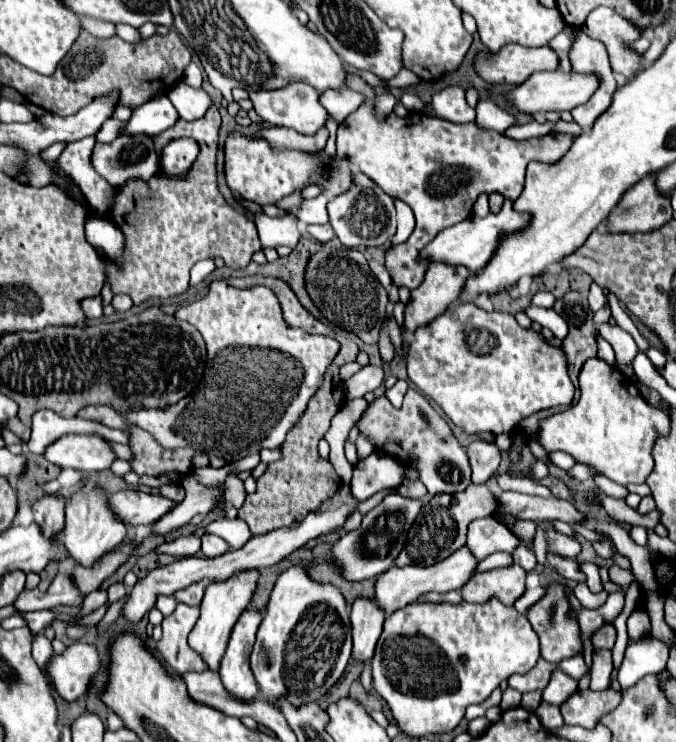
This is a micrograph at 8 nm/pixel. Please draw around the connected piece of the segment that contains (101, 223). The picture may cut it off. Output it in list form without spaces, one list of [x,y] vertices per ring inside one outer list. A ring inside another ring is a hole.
[[[90,220],[86,224],[86,238],[96,248],[102,248],[106,254],[118,256],[122,250],[122,232],[116,228],[116,224],[108,220]]]

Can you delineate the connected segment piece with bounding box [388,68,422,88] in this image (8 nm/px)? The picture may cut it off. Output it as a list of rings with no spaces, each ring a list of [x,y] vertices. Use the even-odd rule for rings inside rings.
[[[404,68],[404,72],[400,72],[396,78],[388,80],[388,86],[396,86],[396,88],[414,88],[414,86],[420,84],[420,82],[422,82],[422,80],[420,80],[412,70],[406,72],[406,68]]]

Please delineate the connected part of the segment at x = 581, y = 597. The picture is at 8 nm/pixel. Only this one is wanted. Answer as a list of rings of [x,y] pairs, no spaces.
[[[578,583],[573,591],[580,604],[591,610],[601,607],[608,596],[608,593],[604,590],[599,593],[592,593],[586,583]]]

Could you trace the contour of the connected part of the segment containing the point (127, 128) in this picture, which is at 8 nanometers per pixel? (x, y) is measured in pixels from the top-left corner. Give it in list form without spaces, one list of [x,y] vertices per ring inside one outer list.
[[[168,96],[152,98],[146,104],[132,110],[130,120],[120,130],[120,136],[134,136],[134,134],[148,134],[156,136],[170,128],[178,120],[178,112],[168,100]]]

